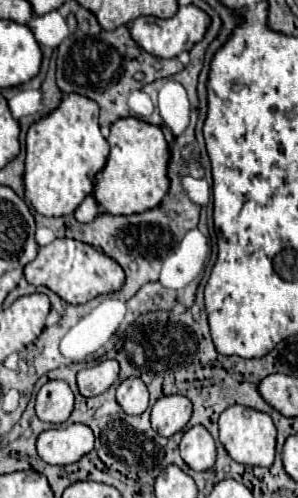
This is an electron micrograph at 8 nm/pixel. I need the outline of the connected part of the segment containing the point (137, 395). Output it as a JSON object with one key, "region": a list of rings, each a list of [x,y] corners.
{"region":[[[127,378],[117,386],[117,402],[119,406],[131,414],[143,414],[149,406],[149,392],[147,386],[141,382],[141,378]]]}

